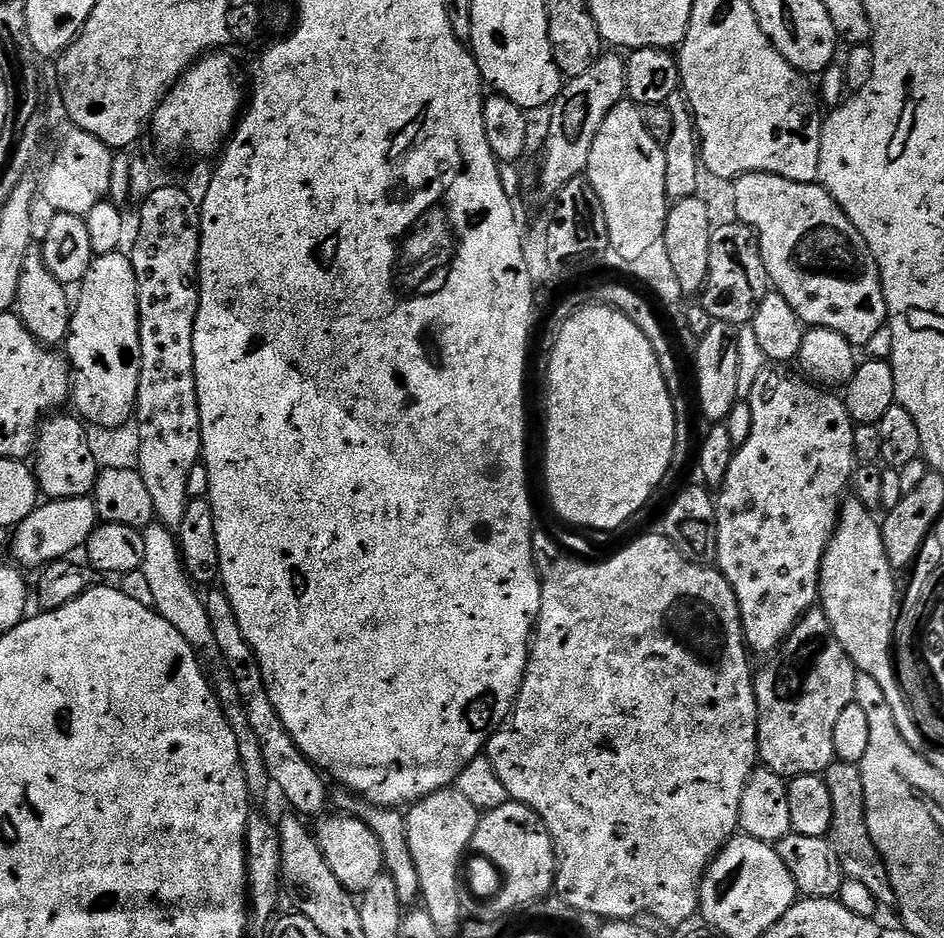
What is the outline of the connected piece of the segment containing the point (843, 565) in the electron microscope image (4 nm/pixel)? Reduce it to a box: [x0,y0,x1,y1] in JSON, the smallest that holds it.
[820,498,926,753]

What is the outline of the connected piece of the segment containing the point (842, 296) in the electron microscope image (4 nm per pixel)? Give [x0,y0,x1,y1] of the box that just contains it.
[734,172,888,346]

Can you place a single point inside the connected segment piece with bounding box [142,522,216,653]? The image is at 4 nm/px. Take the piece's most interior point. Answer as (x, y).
(174, 597)

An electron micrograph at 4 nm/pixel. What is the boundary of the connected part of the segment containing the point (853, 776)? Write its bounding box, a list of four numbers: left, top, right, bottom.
[823,762,896,905]

